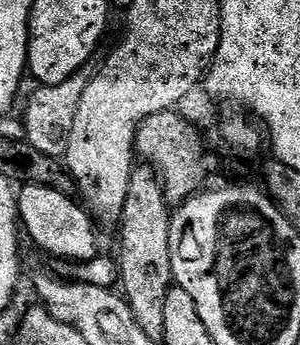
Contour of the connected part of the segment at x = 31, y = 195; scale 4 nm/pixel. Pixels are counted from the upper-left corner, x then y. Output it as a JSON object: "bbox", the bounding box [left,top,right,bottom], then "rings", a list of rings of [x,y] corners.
{"bbox":[17,185,96,264],"rings":[[[24,185],[17,194],[17,218],[26,237],[28,234],[45,253],[52,254],[56,260],[70,260],[76,264],[89,262],[96,257],[96,227],[90,213],[74,197],[48,186]]]}

